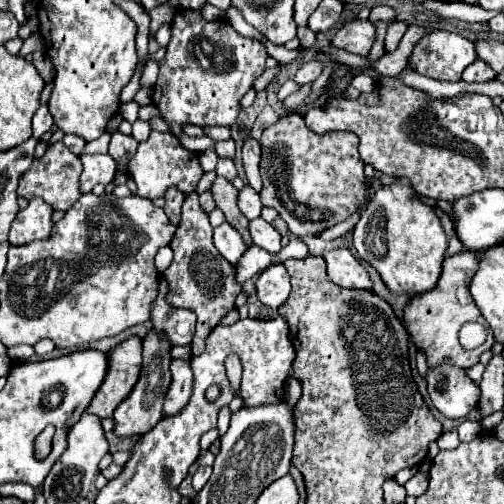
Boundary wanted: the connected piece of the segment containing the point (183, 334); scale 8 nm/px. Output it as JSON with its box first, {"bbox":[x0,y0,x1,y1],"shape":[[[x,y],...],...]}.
{"bbox":[150,278,196,346],"shape":[[[160,278],[158,284],[158,298],[154,300],[154,308],[150,310],[150,320],[158,336],[170,342],[170,346],[186,346],[192,342],[194,326],[196,326],[196,314],[184,308],[174,308],[166,302],[168,286],[166,280]]]}

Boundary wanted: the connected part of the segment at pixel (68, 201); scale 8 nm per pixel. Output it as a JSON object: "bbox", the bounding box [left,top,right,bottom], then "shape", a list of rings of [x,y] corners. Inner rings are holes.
{"bbox":[18,142,82,210],"shape":[[[56,142],[46,150],[46,154],[40,160],[34,160],[30,170],[22,174],[18,194],[32,200],[32,198],[42,198],[44,202],[52,204],[54,210],[68,210],[80,196],[82,192],[78,190],[78,178],[82,174],[82,162],[76,154],[72,154],[62,142]]]}

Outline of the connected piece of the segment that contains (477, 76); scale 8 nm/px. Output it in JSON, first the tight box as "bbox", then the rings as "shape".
{"bbox":[464,60,496,82],"shape":[[[474,60],[466,70],[464,70],[464,80],[466,82],[486,82],[486,80],[494,80],[496,72],[482,60]]]}

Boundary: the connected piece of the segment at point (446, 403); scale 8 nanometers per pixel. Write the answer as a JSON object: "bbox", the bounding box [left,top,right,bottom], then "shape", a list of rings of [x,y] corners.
{"bbox":[428,364,480,418],"shape":[[[444,364],[428,370],[428,394],[432,406],[446,418],[464,418],[476,408],[480,388],[466,378],[464,370]]]}

